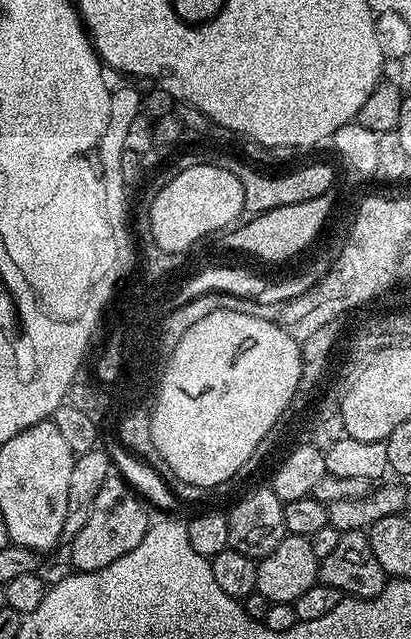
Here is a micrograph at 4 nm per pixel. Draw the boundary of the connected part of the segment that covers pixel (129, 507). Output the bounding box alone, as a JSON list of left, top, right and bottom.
[68,474,152,572]

